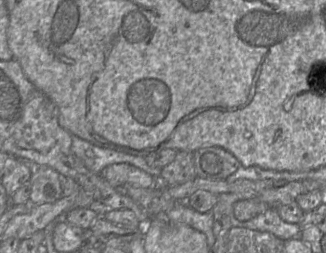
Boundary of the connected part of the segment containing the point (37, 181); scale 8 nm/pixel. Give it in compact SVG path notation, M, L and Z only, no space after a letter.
M34 166L29 183L31 185L29 196L31 206L53 203L62 197L62 176L51 167Z

